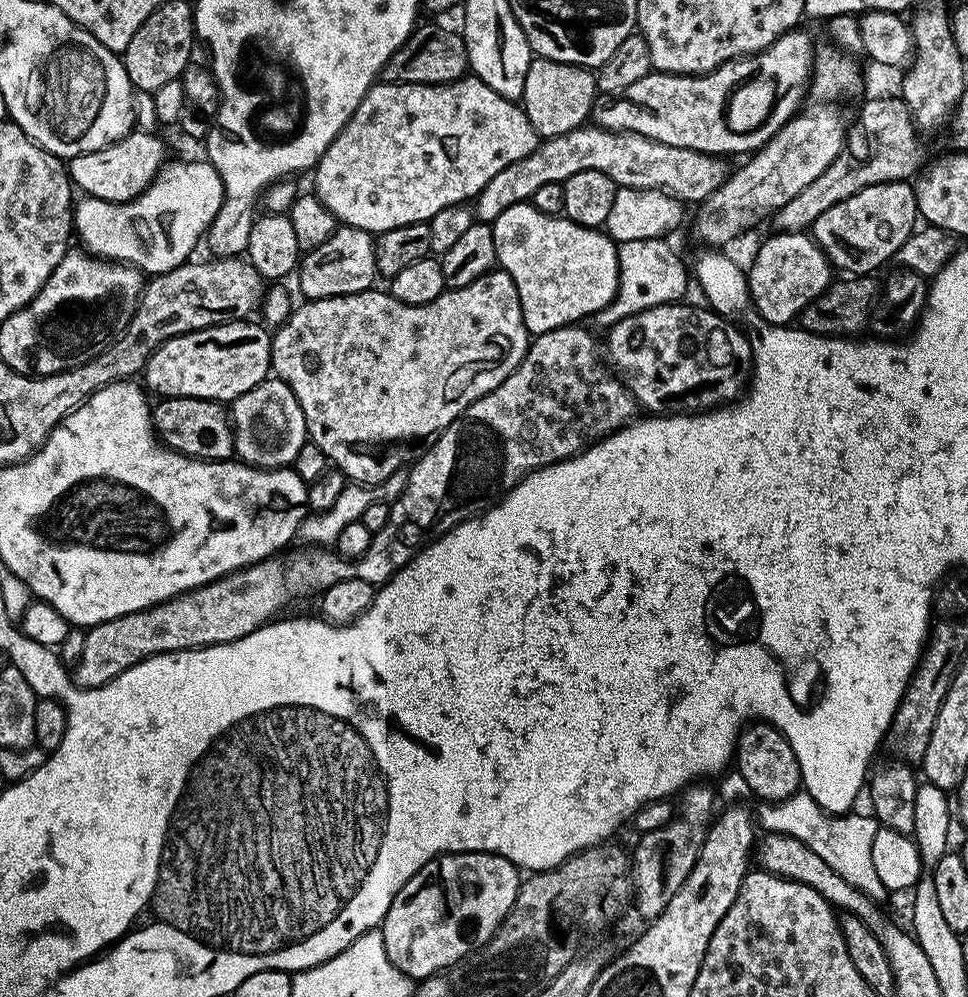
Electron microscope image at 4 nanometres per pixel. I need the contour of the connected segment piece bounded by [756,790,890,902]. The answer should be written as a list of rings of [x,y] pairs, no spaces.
[[[803,790],[788,799],[763,803],[756,818],[759,827],[767,833],[788,835],[804,842],[815,854],[823,858],[832,870],[845,878],[858,891],[877,902],[889,897],[889,890],[882,884],[872,859],[872,844],[880,827],[879,821],[869,813],[831,814],[825,812]]]

